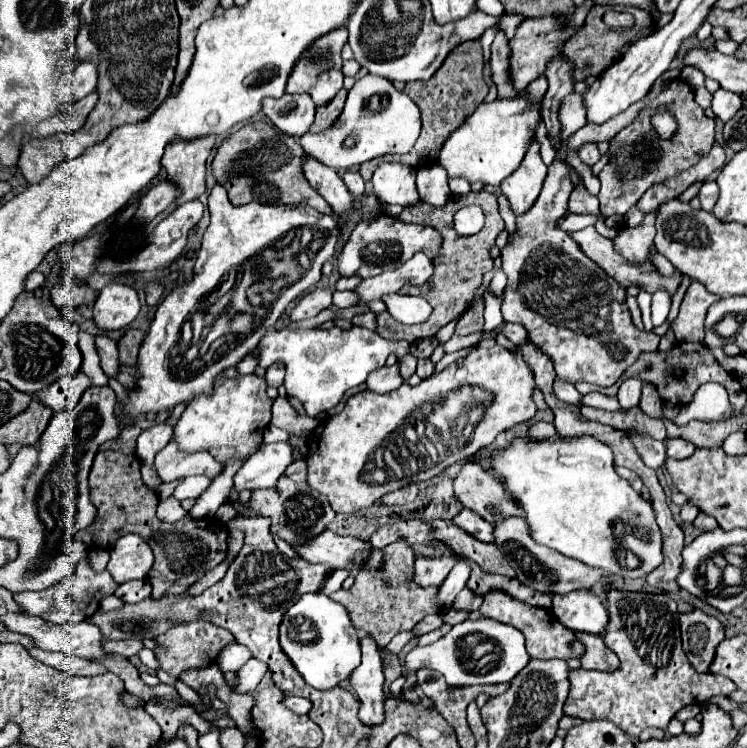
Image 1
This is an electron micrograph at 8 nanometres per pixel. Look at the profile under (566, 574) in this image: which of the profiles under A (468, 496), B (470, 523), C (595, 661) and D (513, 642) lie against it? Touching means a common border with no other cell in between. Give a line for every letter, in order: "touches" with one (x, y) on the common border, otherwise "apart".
A: touches (507, 517)
B: touches (492, 532)
C: apart
D: apart

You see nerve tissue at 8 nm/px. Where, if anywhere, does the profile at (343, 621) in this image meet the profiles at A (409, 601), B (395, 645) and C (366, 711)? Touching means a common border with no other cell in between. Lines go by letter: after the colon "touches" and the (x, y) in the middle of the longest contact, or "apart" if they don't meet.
A: touches (345, 610)
B: apart
C: touches (360, 659)

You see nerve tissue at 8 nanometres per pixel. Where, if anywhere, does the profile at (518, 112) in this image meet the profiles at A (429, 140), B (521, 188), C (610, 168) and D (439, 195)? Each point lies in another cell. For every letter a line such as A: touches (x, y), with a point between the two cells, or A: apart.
A: touches (455, 129)
B: touches (518, 164)
C: apart
D: touches (443, 168)

